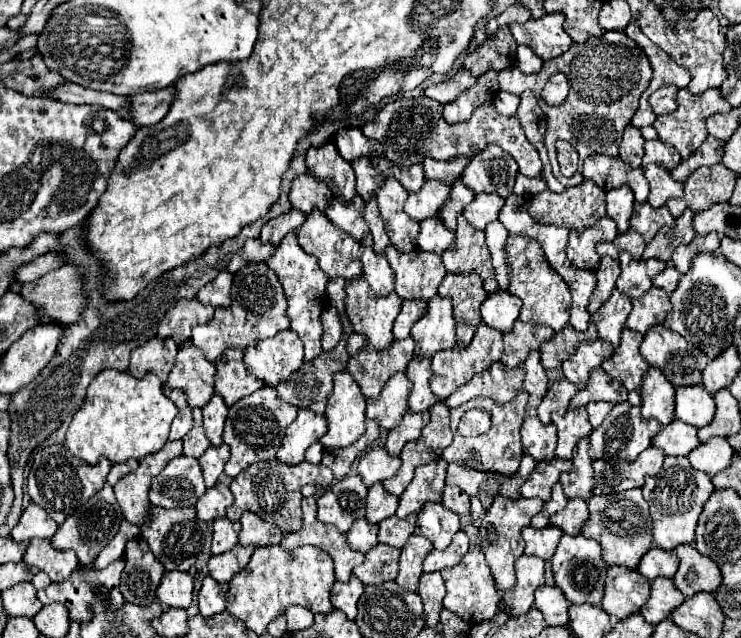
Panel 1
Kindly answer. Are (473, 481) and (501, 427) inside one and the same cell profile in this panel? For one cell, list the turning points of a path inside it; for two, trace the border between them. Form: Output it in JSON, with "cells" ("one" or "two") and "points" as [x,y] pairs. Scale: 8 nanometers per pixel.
{"cells":"two","points":[[478,470],[497,472],[502,474],[502,476],[511,477],[511,475],[516,474],[518,471],[522,456],[525,453]]}

